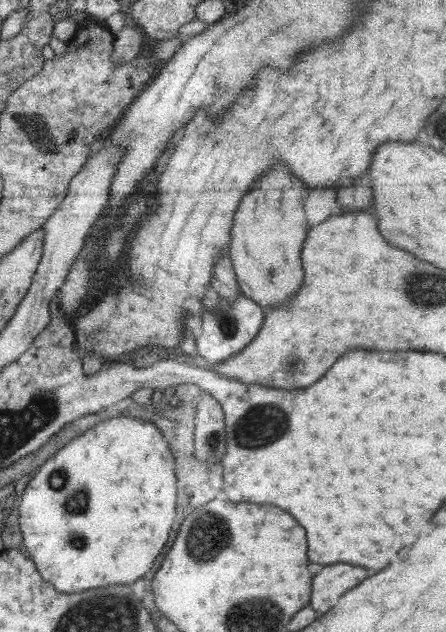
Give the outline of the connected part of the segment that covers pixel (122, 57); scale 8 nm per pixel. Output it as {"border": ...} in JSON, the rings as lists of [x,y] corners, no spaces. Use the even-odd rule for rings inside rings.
{"border":[[[125,22],[123,28],[115,34],[112,57],[110,57],[112,62],[122,64],[132,60],[140,52],[146,38],[138,22]]]}

